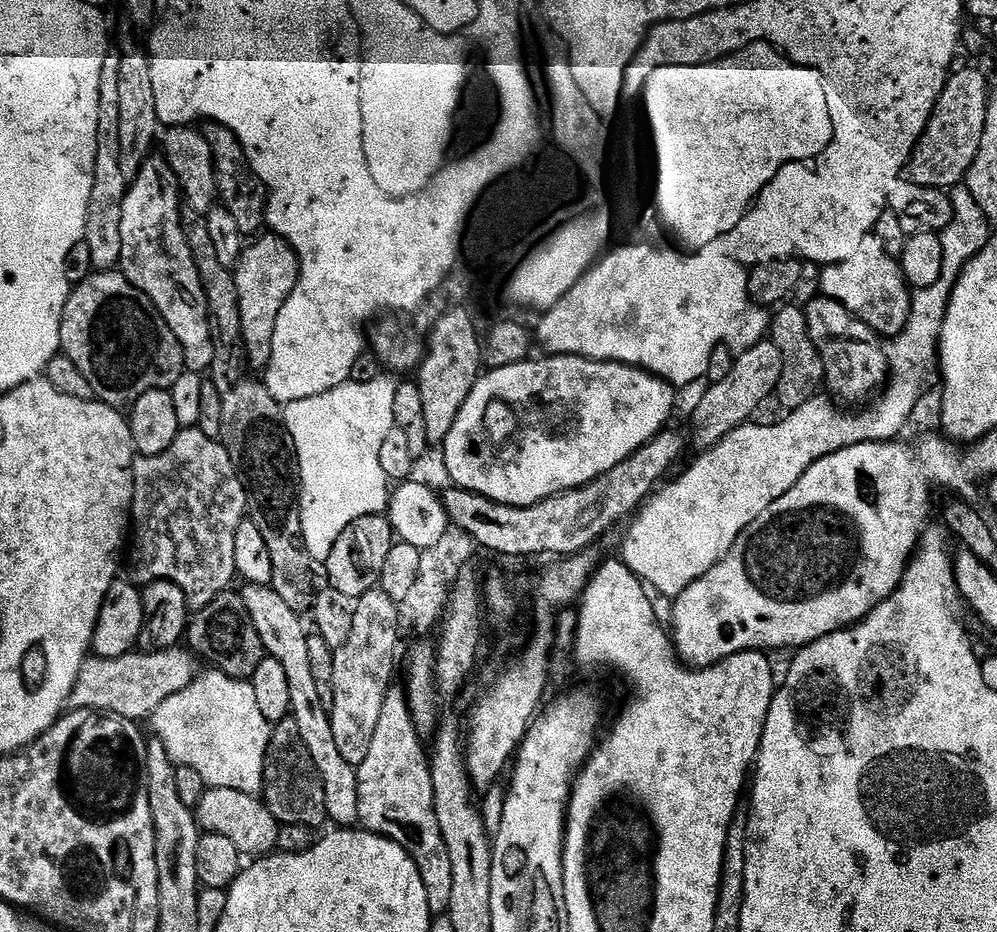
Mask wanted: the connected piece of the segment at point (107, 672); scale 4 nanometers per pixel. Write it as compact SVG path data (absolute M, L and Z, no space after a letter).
M177 646L167 648L161 652L141 652L133 650L127 656L122 658L102 658L96 656L85 660L82 670L78 674L78 682L74 682L72 691L71 707L76 708L93 708L91 711L96 714L111 714L122 716L125 721L140 720L151 717L153 712L166 702L174 694L186 690L191 686L193 680L198 675L198 660L187 647Z

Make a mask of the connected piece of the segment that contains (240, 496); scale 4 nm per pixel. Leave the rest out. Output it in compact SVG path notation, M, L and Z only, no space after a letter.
M198 427L186 428L180 431L178 438L174 438L174 442L170 442L170 450L162 450L162 454L154 454L153 456L137 455L132 461L132 477L134 478L134 498L130 513L130 547L127 549L127 552L129 551L129 573L127 572L127 575L132 583L137 586L153 584L159 580L174 582L174 586L178 586L182 590L182 594L186 594L189 609L199 610L210 606L210 602L214 602L214 598L218 598L224 592L229 591L233 587L232 580L237 579L236 567L234 566L234 534L238 534L238 526L246 519L248 510L246 490L238 478L236 467L230 458L228 449L220 440L211 440L205 436Z

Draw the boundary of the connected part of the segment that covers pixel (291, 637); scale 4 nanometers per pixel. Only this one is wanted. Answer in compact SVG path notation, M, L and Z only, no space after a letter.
M245 583L243 587L242 595L246 602L246 610L250 610L250 622L254 622L254 630L258 630L258 638L262 638L265 653L273 656L285 670L290 685L292 707L290 719L298 722L302 742L306 742L306 750L310 750L310 758L314 758L314 766L318 766L318 774L326 790L328 819L341 829L351 829L360 818L356 768L350 762L346 762L342 754L338 754L338 745L334 743L334 726L330 709L322 706L318 685L314 682L314 669L310 666L309 629L304 629L304 624L300 621L303 620L301 613L290 610L290 606L286 606L286 601L269 585Z

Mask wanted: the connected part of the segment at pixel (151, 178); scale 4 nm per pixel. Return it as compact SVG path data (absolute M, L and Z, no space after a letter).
M153 154L142 166L138 178L127 185L125 202L122 208L122 254L118 265L119 271L131 282L158 310L158 314L174 330L174 338L184 348L184 366L187 371L207 373L214 358L214 342L212 341L212 324L208 321L206 294L202 282L198 278L198 266L194 266L194 258L190 246L186 242L184 224L180 221L182 211L182 193L180 183L170 170L163 155Z

